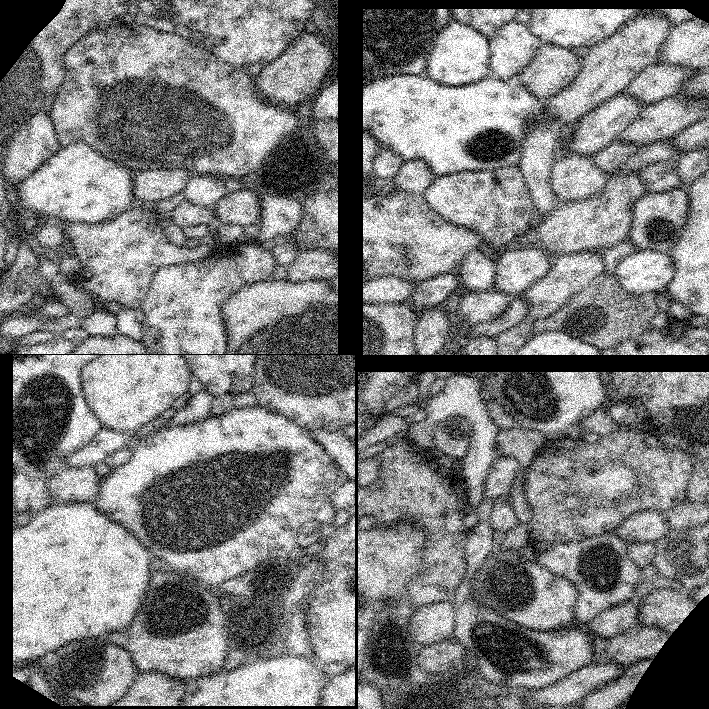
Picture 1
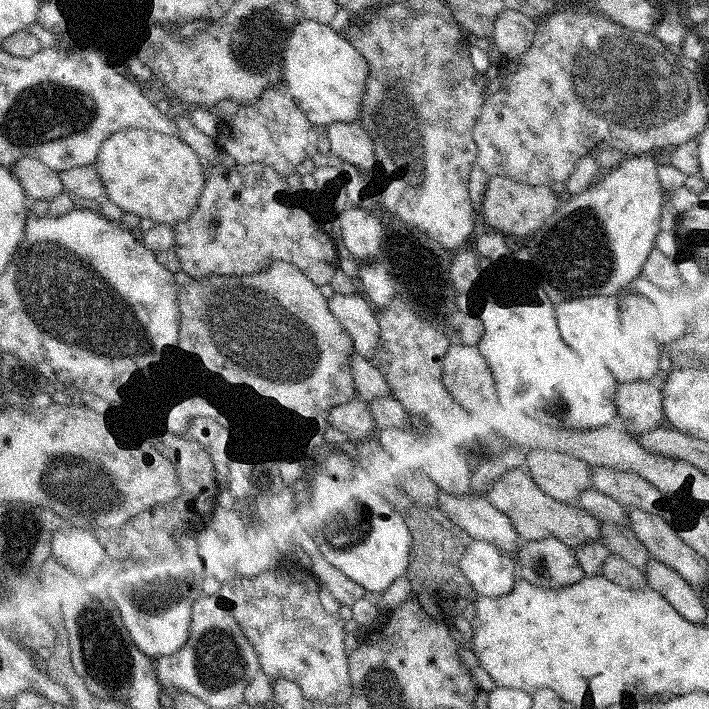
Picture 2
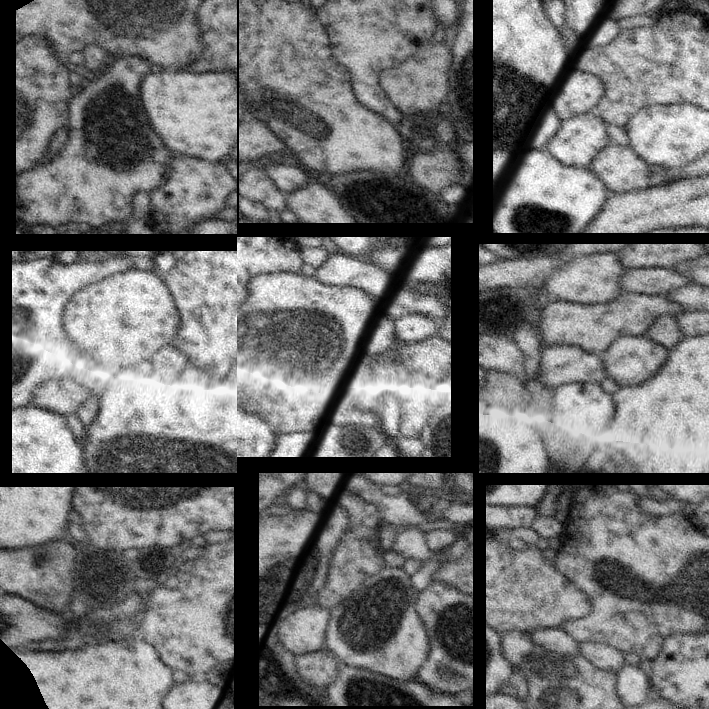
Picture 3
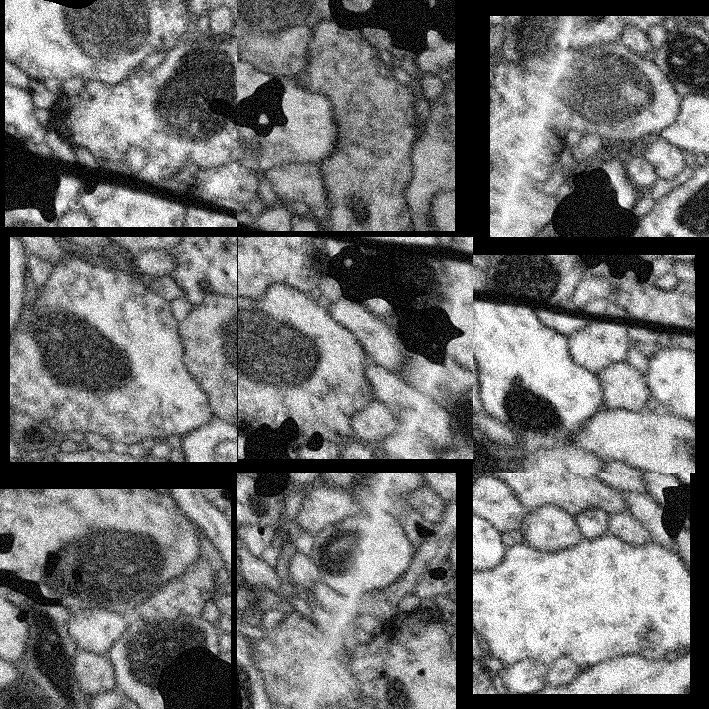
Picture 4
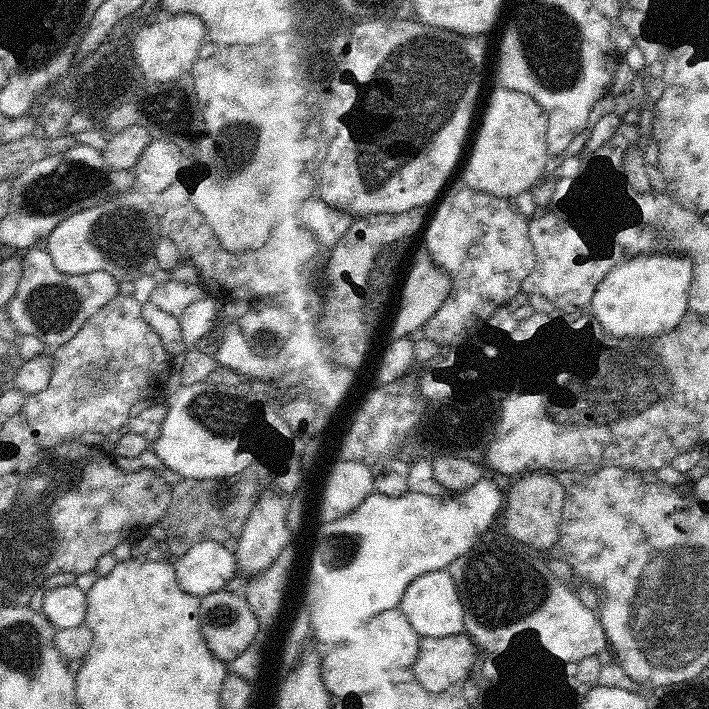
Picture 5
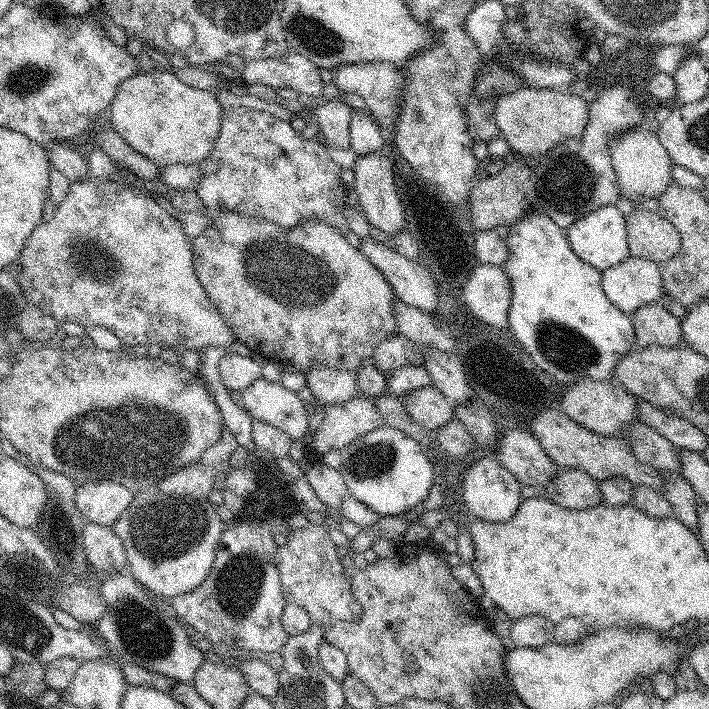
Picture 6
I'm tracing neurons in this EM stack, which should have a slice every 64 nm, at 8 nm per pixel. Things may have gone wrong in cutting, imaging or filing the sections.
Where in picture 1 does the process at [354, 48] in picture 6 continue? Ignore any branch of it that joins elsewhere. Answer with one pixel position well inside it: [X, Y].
[80, 183]

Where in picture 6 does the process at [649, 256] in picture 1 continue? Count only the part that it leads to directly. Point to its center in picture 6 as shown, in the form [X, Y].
[489, 492]

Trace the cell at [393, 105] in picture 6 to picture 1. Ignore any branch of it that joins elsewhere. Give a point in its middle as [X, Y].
[152, 185]

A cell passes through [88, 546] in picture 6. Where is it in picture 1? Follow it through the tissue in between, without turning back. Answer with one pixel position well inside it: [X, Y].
[435, 657]

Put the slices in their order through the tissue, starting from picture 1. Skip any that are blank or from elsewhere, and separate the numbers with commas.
1, 5, 2, 3, 4, 6

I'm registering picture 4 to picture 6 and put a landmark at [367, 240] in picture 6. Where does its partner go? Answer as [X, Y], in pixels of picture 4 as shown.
[344, 308]

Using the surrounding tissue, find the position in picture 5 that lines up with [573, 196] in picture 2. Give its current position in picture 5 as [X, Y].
[555, 572]

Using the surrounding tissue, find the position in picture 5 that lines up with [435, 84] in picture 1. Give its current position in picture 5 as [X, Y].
[437, 567]

